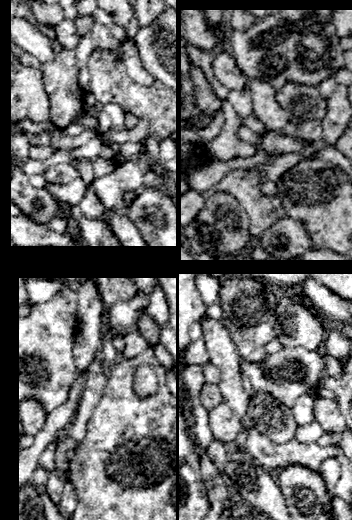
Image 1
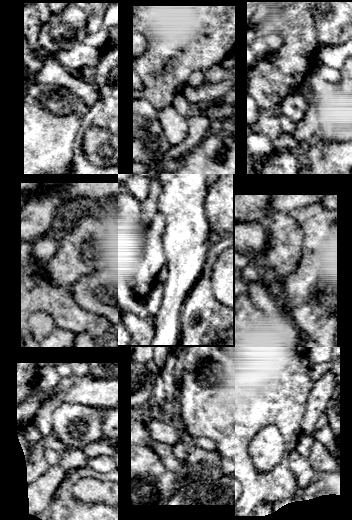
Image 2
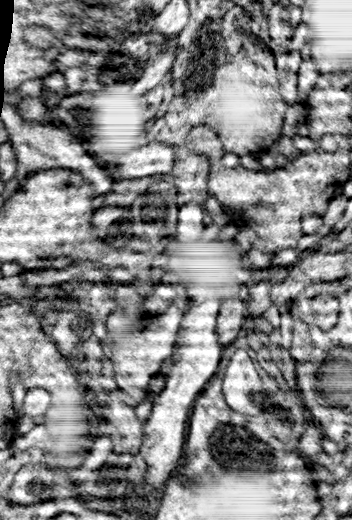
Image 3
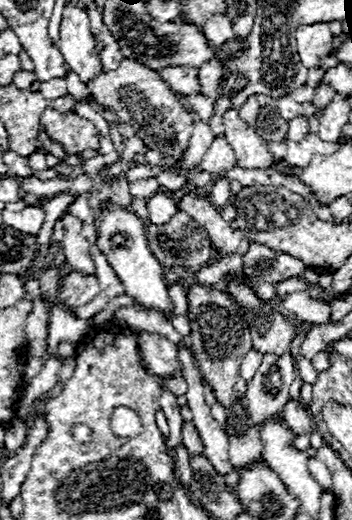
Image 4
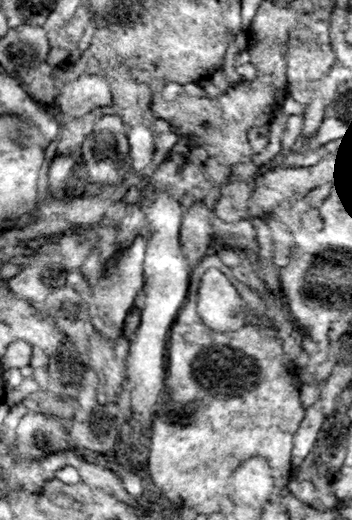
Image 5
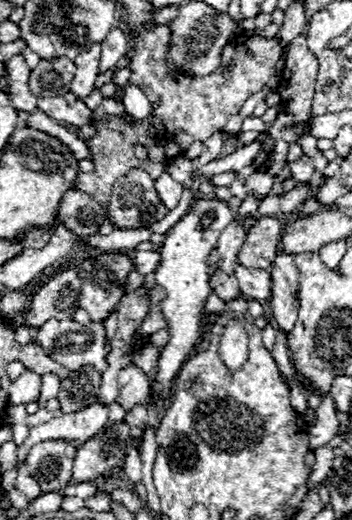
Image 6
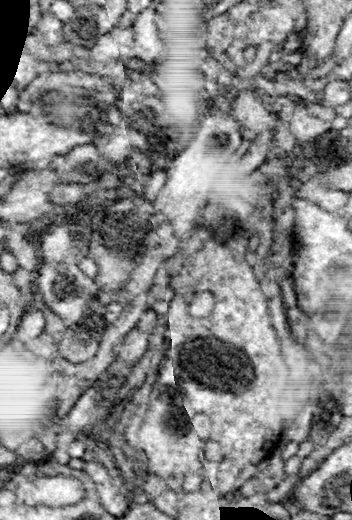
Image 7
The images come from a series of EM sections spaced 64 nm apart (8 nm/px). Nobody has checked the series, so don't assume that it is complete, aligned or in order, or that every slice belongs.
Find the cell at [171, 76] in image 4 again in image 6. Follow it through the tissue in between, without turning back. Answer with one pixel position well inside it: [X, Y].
[117, 45]

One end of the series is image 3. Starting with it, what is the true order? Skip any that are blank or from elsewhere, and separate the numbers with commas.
3, 5, 2, 6, 1, 7, 4

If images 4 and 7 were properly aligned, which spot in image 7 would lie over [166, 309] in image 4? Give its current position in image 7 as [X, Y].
[170, 196]

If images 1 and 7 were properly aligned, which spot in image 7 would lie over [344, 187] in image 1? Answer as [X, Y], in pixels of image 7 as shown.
[35, 107]

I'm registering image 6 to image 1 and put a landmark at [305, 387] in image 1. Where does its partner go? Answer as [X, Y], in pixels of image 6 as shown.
[50, 356]

